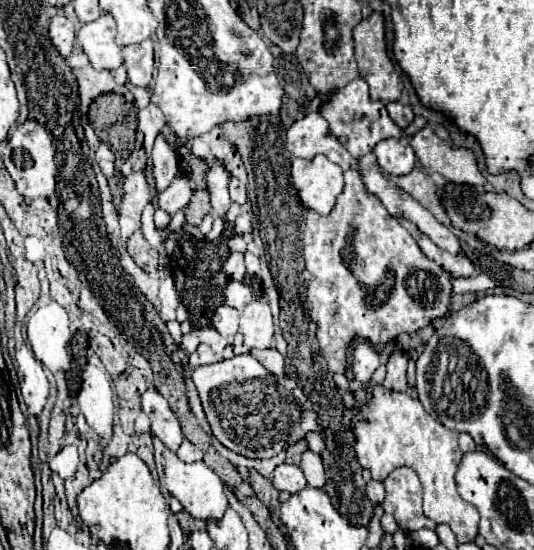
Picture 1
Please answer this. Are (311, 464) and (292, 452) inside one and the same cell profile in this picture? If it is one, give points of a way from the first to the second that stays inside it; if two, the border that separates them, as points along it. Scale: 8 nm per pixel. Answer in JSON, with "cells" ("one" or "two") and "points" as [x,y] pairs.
{"cells":"two","points":[[300,466],[303,453],[306,453],[309,450]]}

